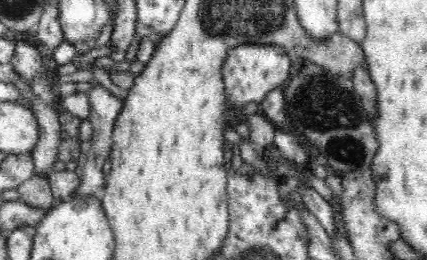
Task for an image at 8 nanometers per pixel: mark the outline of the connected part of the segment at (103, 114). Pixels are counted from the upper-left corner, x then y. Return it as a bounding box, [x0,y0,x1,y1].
[70,82,124,197]

